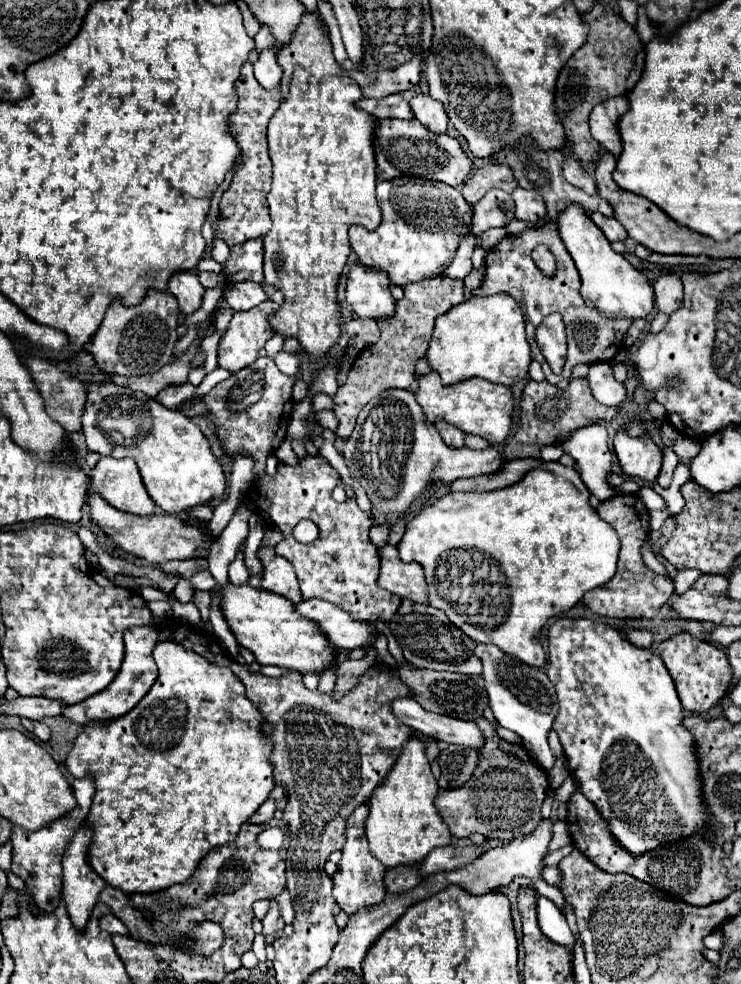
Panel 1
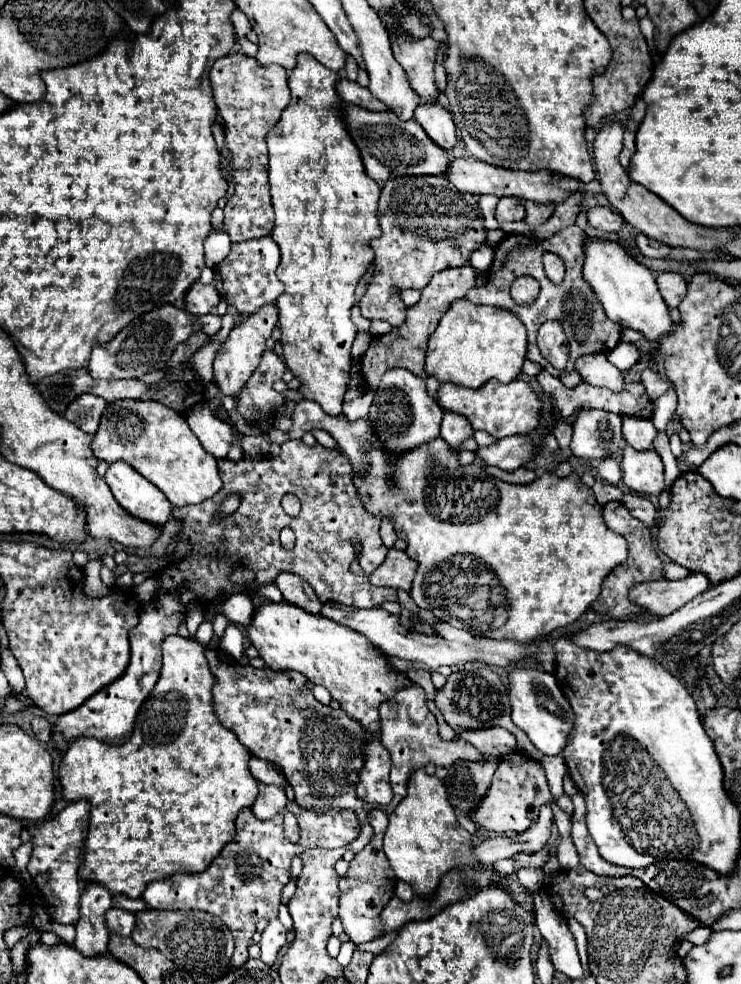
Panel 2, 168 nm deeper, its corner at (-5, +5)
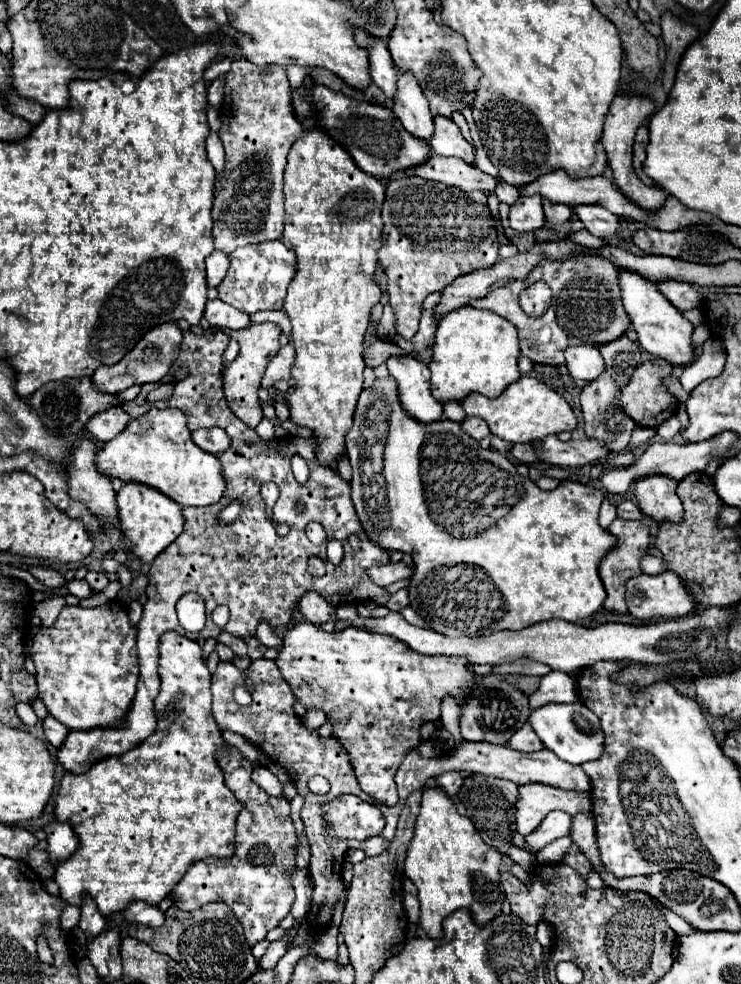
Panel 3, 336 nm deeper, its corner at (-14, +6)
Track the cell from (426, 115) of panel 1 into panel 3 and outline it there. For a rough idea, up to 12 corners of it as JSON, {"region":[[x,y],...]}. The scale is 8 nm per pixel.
{"region":[[434,118],[430,146],[440,156],[474,164],[474,148],[458,126]]}

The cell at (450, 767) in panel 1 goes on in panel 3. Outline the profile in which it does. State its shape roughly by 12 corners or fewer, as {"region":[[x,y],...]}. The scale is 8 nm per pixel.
{"region":[[474,774],[466,816],[496,850],[516,834],[518,786]]}

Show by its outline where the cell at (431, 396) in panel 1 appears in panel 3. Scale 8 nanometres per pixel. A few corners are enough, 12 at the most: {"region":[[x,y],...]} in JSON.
{"region":[[520,376],[494,400],[470,394],[468,416],[484,418],[512,444],[574,430],[564,396]]}

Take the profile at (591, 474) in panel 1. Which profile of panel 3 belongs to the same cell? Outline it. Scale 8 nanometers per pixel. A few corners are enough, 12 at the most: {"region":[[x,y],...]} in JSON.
{"region":[[628,336],[598,346],[604,372],[580,392],[584,430],[622,452],[634,420],[620,392],[642,352]]}

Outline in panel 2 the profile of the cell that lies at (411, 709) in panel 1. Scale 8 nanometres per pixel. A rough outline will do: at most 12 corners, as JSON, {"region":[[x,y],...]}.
{"region":[[501,727],[461,729],[457,737],[493,757],[515,749]]}

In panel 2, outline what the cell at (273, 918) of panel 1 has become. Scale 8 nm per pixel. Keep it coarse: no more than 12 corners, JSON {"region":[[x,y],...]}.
{"region":[[271,919],[261,935],[261,959],[273,965],[287,929]]}

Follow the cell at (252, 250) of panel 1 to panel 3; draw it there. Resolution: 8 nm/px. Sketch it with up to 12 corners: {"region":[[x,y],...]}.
{"region":[[280,240],[236,248],[218,298],[280,310],[296,254]]}

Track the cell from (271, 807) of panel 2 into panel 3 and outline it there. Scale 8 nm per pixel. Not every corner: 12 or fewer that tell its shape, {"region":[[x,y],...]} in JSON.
{"region":[[256,766],[252,780],[268,794],[282,796],[280,780],[266,768]]}

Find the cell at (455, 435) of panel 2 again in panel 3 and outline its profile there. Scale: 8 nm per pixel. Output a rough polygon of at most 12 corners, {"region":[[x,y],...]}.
{"region":[[468,416],[462,430],[472,438],[482,440],[490,434],[482,418]]}

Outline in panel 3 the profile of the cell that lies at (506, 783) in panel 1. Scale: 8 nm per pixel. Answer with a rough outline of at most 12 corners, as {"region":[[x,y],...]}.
{"region":[[520,786],[518,832],[532,834],[552,810],[592,812],[592,796]]}

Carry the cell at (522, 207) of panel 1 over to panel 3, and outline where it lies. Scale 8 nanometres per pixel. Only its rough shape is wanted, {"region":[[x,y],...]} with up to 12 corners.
{"region":[[544,200],[544,216],[550,226],[564,224],[572,216],[566,204]]}

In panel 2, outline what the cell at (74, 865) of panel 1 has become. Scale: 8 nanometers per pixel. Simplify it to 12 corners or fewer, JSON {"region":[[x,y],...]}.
{"region":[[81,883],[75,947],[107,951],[105,913],[113,895],[101,883]]}

